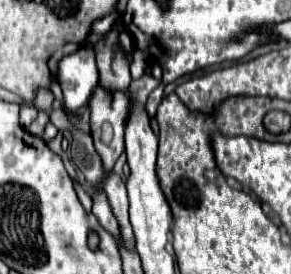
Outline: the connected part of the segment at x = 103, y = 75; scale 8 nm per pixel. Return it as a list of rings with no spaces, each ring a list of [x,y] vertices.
[[[116,26],[110,34],[106,34],[104,42],[96,46],[96,62],[100,70],[100,86],[104,90],[126,92],[132,78],[130,78],[130,64],[126,60],[126,54],[116,44],[120,32],[122,26]]]

